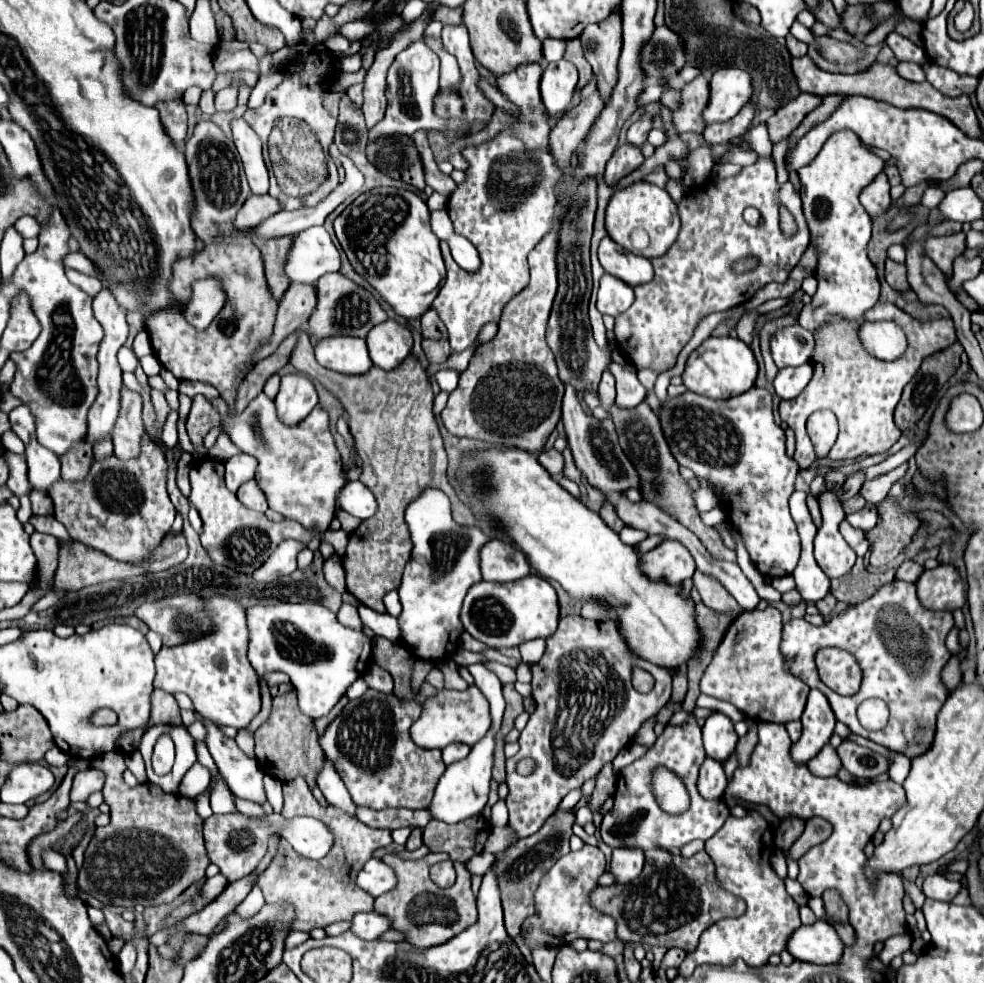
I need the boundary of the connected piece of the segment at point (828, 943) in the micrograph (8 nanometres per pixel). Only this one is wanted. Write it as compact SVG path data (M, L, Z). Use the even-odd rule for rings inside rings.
M816 921L814 925L802 925L788 937L786 951L798 959L808 963L838 963L844 953L844 943L826 921Z

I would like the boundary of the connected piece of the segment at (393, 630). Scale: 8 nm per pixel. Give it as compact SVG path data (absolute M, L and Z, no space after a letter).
M360 605L360 607L358 607L358 613L360 613L362 623L364 623L374 635L386 637L386 639L390 639L390 641L400 641L400 627L398 627L396 617L392 617L392 615L388 615L388 613L376 613L376 611L368 609L366 605Z

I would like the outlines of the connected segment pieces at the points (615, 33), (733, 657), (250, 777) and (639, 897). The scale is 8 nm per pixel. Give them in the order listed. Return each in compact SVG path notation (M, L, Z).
M612 13L596 27L586 27L580 35L584 57L594 69L596 87L604 105L610 101L612 89L618 81L618 57L622 49L620 13Z
M778 609L742 611L740 617L736 617L728 627L712 663L704 671L700 691L732 703L754 721L798 721L804 711L810 687L786 671L784 655L780 653L780 639L782 615Z
M202 719L206 727L206 745L210 749L210 755L220 769L222 777L226 779L230 791L240 797L254 801L258 805L266 803L266 791L264 791L264 773L260 771L256 759L246 757L234 739L228 739L218 725L214 725L208 719Z
M648 849L644 869L636 881L628 885L596 887L590 901L598 911L614 917L618 937L624 943L642 943L650 947L662 945L668 949L680 947L684 951L694 951L704 929L724 917L738 917L744 913L740 911L740 899L720 887L714 871L716 867L706 851L686 859L664 849Z

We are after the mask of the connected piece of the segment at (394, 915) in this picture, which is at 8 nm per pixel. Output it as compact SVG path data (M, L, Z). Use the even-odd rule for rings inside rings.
M428 853L422 859L416 861L404 861L394 855L384 855L384 863L390 865L396 873L396 889L392 893L384 893L374 899L374 909L388 915L392 921L392 927L408 935L408 943L414 947L432 947L446 943L466 927L474 925L478 919L476 911L476 897L470 889L470 873L466 871L464 863L454 861L456 867L456 883L448 889L440 889L438 885L432 883L428 869L438 863L450 859L448 853Z

